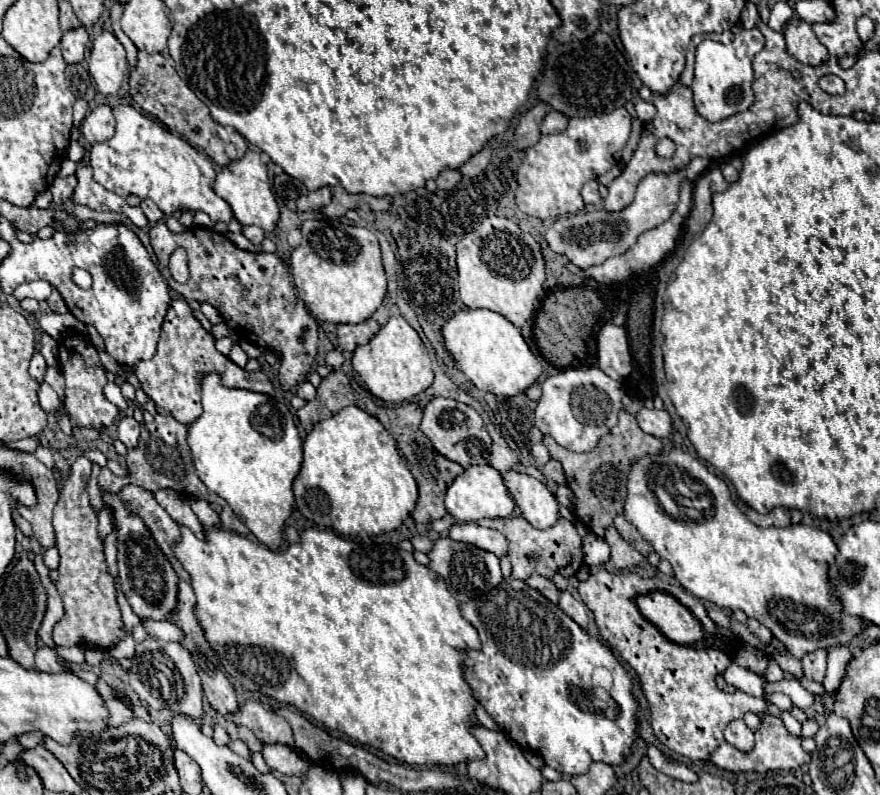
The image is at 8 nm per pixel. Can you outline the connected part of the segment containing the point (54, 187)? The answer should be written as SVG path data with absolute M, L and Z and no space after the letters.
M57 177L57 179L49 185L49 189L51 189L51 193L53 193L53 203L55 203L55 205L67 203L67 201L71 199L71 195L73 195L75 185L77 185L75 177L65 177L65 179L59 179L59 177Z

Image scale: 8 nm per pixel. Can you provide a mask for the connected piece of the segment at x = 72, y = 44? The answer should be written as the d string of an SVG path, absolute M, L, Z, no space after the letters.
M77 27L77 29L69 29L63 33L61 39L61 51L67 63L81 63L83 61L83 53L85 53L85 45L87 45L89 37L85 27Z

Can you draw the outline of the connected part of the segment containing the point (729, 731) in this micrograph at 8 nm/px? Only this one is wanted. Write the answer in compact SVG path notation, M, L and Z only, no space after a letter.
M735 719L725 729L725 739L735 749L749 753L753 749L753 731L743 723L743 719Z

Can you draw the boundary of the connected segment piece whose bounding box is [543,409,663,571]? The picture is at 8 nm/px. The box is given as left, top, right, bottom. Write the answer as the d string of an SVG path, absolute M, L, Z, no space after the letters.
M621 409L619 423L599 441L599 445L593 451L573 453L569 449L557 445L557 441L553 441L551 437L545 437L543 443L549 449L551 459L559 461L565 469L567 485L575 495L575 509L573 511L575 511L577 519L591 533L605 539L607 545L611 547L611 559L609 559L607 567L623 571L623 569L641 565L645 561L645 557L637 549L633 549L627 541L623 541L623 537L613 527L613 517L623 511L623 501L625 501L625 495L627 495L625 483L627 483L629 463L637 457L643 457L643 455L657 455L663 447L661 439L657 439L649 433L643 433L641 427L637 425L635 417L631 413L627 413L625 409Z

